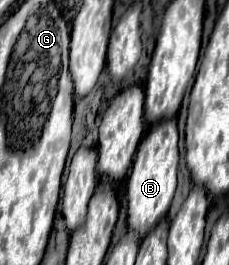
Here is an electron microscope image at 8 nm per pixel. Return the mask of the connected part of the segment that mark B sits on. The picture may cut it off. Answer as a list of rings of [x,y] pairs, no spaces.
[[[162,122],[162,126],[152,126],[144,136],[142,146],[138,146],[138,154],[128,176],[128,226],[142,240],[150,230],[158,226],[160,220],[166,218],[176,184],[178,184],[178,126],[176,122]]]

